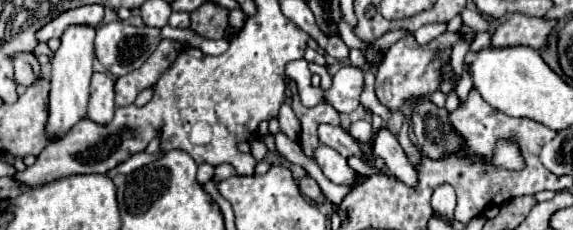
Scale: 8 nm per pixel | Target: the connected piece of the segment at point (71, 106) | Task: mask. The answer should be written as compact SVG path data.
M74 25L60 37L60 47L52 57L52 87L50 87L50 117L46 131L52 137L60 137L80 119L86 117L86 105L90 97L90 77L94 61L94 27Z

